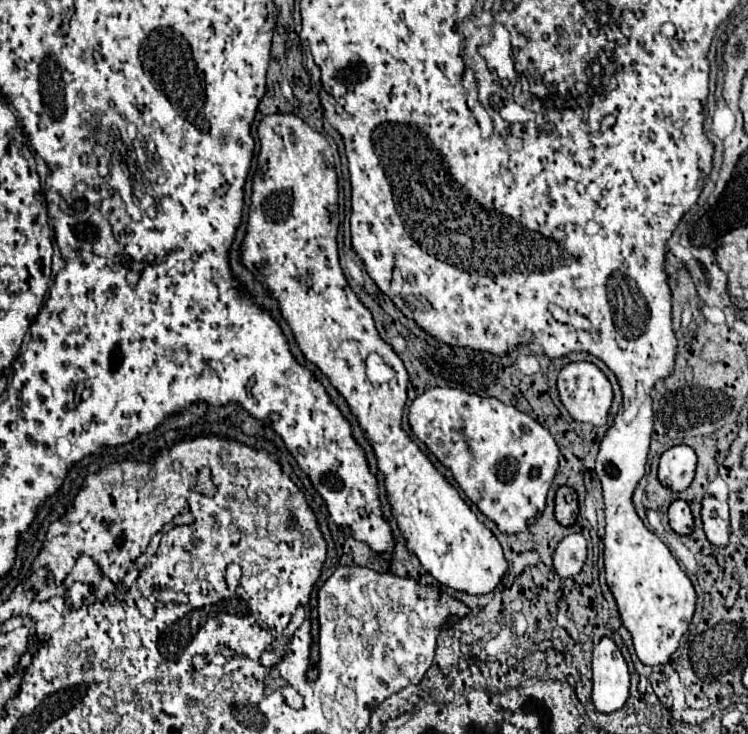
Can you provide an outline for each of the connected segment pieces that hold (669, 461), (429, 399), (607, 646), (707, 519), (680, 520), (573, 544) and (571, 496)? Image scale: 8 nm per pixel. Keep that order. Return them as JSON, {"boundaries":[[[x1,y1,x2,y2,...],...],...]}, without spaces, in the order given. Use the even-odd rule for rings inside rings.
{"boundaries":[[[687,445,671,447,661,455,659,461,659,481,669,487,671,491,685,491,695,477,697,467,697,455]],[[431,387,431,389,427,389,423,395,419,395,419,397,411,403,407,417,409,417,409,427,411,427,413,435,415,435,419,441,423,441,423,443,427,445,427,449,451,471,453,479,459,483,459,487,465,491,465,495,471,499,471,503,475,503,477,509,479,509,487,519,491,519,491,521,499,527,501,533,505,533,505,535,517,535,517,533,525,531,525,529,529,527,529,521,535,519,537,513,545,509,547,491,549,491,549,487,551,487,551,483,553,483,553,477,555,477,555,471,557,471,557,467,559,467,559,455,561,455,561,453,559,453,559,447,557,447,557,443,553,441,551,433,549,433,547,429,543,429,533,417,529,417,527,413,517,411,513,405,501,403,499,399,493,399,493,397,483,399,483,397,479,397,479,395,471,395,471,393,467,393,467,391,451,389,451,387]],[[603,637,593,649,593,703,601,713,619,711,629,699,629,667,619,647]],[[705,497,701,517,703,517,703,527,705,527,707,539,717,547,727,547,729,535,731,535,727,503,719,501,715,497]],[[673,501,669,507,669,525,679,535,689,535,693,531,693,515,687,501]],[[575,533,567,535,555,549,553,567,557,569,557,575,561,579,567,579,581,571,585,559,587,559,587,541,581,533]],[[559,487,555,497,555,517,563,527,571,527,577,521,579,505,577,493,571,487]]]}

